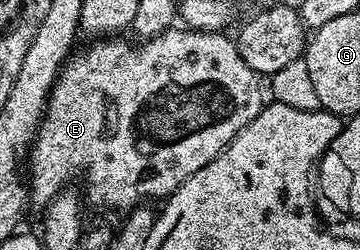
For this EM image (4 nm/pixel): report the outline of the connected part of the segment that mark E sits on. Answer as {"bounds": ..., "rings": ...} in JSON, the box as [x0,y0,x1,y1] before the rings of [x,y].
{"bounds":[26,26,265,213],"rings":[[[172,26],[157,34],[149,37],[142,42],[130,44],[123,38],[99,38],[88,48],[80,47],[63,65],[59,78],[54,86],[51,87],[51,94],[47,98],[47,104],[43,113],[43,119],[39,122],[39,129],[35,132],[35,139],[31,141],[29,155],[26,157],[26,167],[31,167],[29,172],[29,200],[32,205],[40,204],[46,206],[59,192],[63,191],[71,184],[70,180],[75,180],[79,175],[83,175],[83,180],[87,183],[87,196],[91,199],[91,204],[95,208],[112,208],[115,212],[130,213],[140,207],[144,202],[162,201],[175,193],[180,186],[197,170],[201,170],[217,154],[221,154],[226,148],[227,143],[234,138],[238,132],[263,108],[265,97],[259,73],[249,70],[245,66],[245,58],[241,58],[239,45],[234,39],[231,40],[222,31],[203,32],[199,28],[188,28],[186,26]]]}

